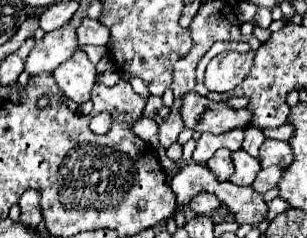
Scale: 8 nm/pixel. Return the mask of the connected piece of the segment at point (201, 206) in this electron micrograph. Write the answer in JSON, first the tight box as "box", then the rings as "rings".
{"box":[189,192,221,214],"rings":[[[201,192],[201,194],[197,194],[197,196],[191,198],[189,208],[191,208],[193,212],[197,212],[197,214],[211,214],[219,204],[221,204],[221,202],[217,200],[217,196],[213,196],[213,194],[209,194],[209,192]]]}

